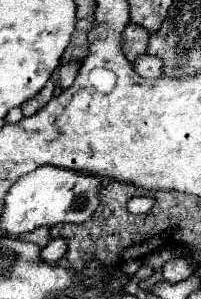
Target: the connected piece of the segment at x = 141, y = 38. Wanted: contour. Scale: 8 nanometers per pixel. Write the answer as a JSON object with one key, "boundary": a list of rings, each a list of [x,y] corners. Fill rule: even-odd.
{"boundary":[[[128,24],[124,34],[122,34],[122,46],[124,46],[124,54],[130,62],[134,62],[138,56],[142,56],[146,52],[148,46],[148,32],[136,24]]]}

